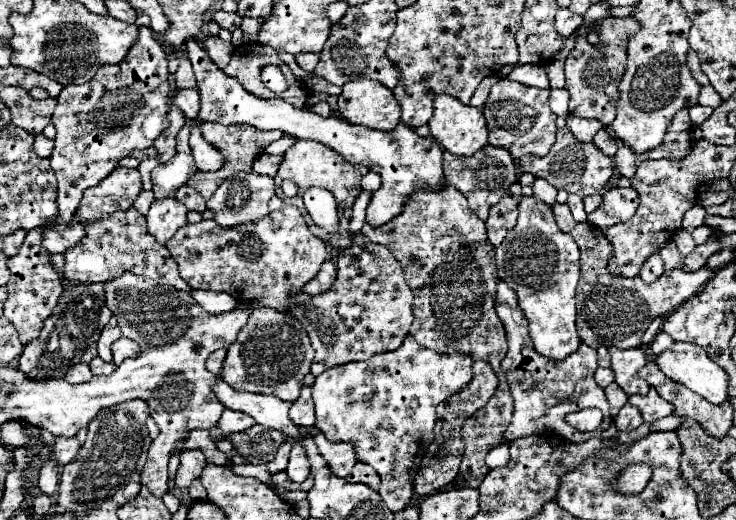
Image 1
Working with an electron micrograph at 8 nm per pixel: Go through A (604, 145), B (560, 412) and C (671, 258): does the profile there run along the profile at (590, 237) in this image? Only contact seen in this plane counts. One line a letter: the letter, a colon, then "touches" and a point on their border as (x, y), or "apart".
A: apart
B: touches (589, 345)
C: touches (672, 268)

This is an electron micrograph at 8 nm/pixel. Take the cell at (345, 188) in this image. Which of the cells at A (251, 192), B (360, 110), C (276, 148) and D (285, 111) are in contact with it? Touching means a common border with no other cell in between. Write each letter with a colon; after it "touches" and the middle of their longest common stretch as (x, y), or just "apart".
A: touches (274, 185)
B: apart
C: touches (289, 147)
D: touches (335, 152)

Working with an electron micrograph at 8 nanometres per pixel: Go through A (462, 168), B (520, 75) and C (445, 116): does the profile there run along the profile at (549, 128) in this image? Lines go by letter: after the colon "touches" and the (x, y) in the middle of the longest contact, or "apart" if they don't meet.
A: touches (505, 148)
B: touches (527, 84)
C: touches (486, 123)

